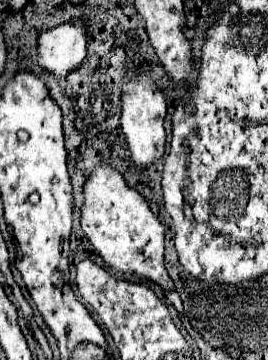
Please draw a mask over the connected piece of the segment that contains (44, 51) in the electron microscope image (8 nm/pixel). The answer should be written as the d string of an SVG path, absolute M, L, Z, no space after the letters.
M68 22L38 34L38 64L58 82L66 80L86 58L86 32L80 24Z

